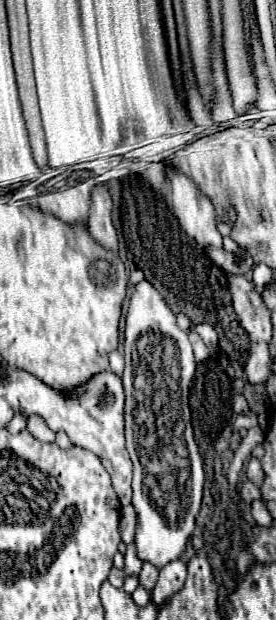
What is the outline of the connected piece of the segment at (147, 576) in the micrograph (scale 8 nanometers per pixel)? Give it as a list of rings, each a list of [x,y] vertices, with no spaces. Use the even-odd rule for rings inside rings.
[[[145,562],[143,564],[143,570],[139,574],[139,582],[141,582],[141,586],[145,586],[147,592],[151,592],[153,586],[157,584],[157,576],[159,576],[159,568],[153,566],[151,562]]]

